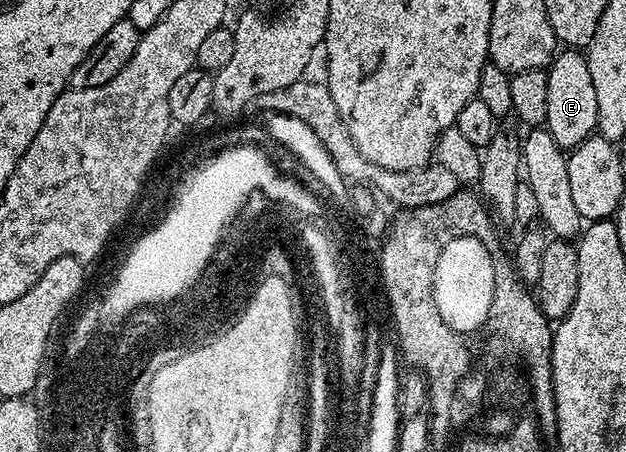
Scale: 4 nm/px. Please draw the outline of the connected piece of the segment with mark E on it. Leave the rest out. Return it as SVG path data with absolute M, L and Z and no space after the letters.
M563 49L549 67L548 116L544 128L552 136L554 143L567 152L591 137L598 129L596 87L592 84L592 72L588 72L586 55L577 49Z

